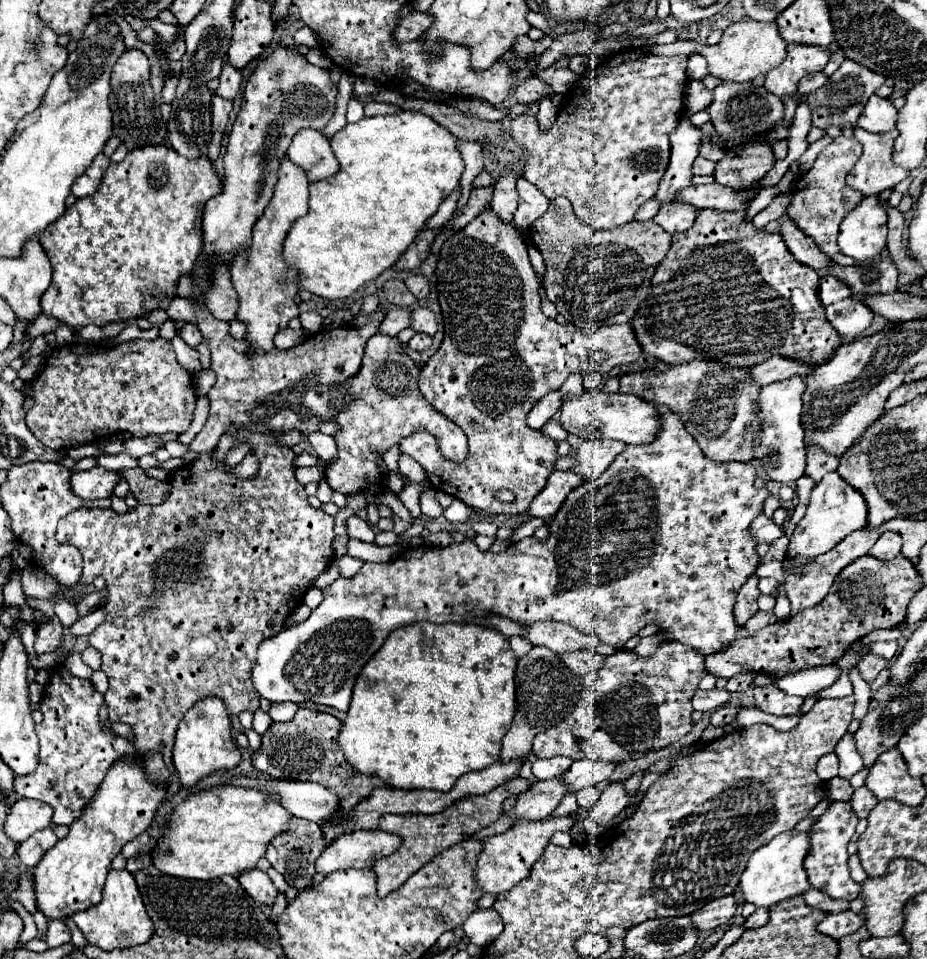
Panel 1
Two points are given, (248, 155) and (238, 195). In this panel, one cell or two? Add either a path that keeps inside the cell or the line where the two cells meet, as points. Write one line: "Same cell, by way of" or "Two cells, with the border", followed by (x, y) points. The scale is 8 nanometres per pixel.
Same cell, by way of (249, 180)

